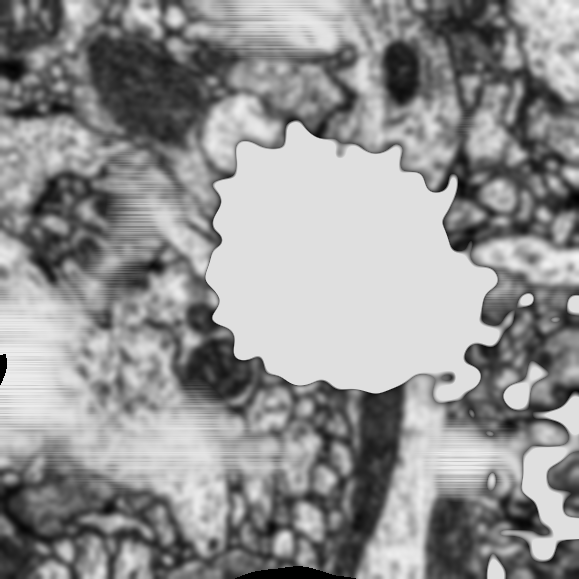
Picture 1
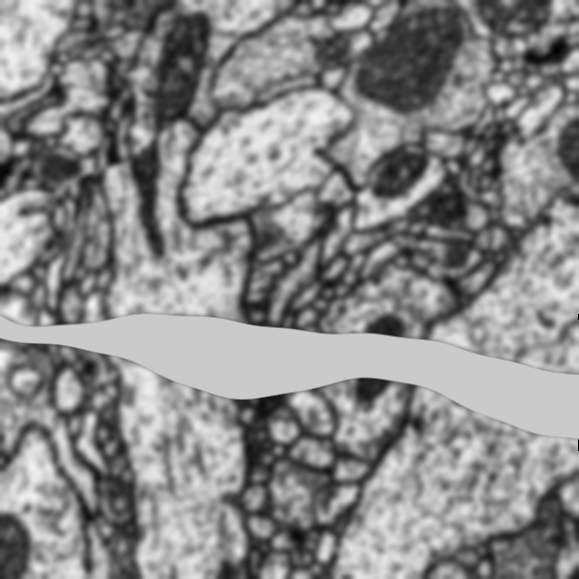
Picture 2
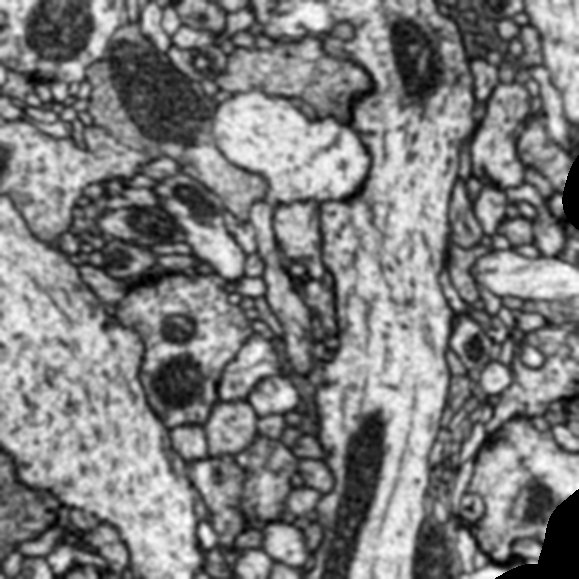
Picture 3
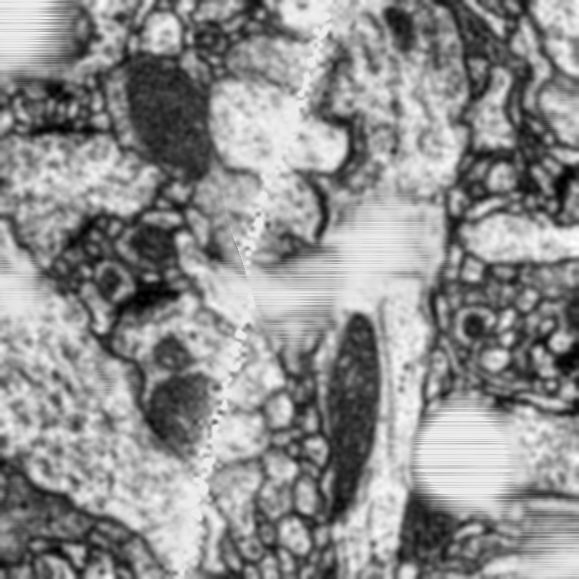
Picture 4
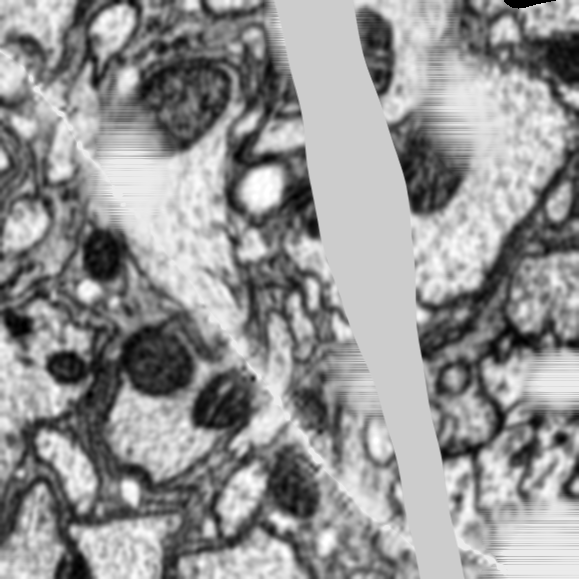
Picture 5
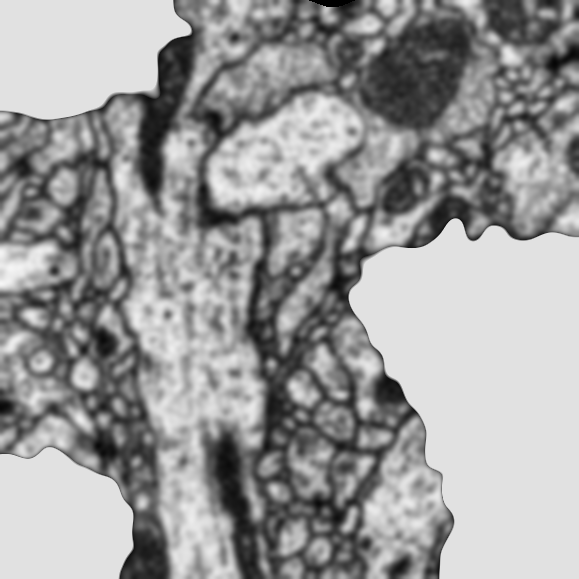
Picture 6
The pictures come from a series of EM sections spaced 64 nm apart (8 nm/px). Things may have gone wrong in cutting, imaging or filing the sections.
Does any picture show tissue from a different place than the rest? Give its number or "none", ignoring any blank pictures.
5

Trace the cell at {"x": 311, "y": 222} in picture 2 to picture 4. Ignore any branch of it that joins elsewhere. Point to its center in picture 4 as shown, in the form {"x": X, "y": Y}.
{"x": 291, "y": 201}

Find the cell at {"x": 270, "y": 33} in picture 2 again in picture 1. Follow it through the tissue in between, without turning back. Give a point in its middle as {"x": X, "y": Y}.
{"x": 299, "y": 87}

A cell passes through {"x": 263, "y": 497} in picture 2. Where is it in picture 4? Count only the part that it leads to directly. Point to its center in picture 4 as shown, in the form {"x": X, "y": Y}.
{"x": 318, "y": 448}

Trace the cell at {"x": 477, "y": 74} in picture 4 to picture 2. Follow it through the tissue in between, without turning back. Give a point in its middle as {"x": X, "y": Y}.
{"x": 123, "y": 49}

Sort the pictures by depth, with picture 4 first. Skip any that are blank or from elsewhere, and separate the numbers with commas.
4, 1, 3, 6, 2

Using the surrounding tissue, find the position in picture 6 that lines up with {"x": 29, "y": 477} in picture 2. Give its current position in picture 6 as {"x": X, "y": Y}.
{"x": 50, "y": 434}

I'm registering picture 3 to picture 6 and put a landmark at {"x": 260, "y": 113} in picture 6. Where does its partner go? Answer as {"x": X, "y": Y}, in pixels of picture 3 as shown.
{"x": 314, "y": 110}

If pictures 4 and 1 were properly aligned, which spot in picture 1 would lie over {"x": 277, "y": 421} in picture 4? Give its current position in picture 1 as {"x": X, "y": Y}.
{"x": 302, "y": 395}

